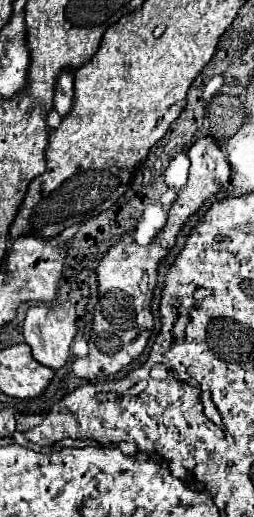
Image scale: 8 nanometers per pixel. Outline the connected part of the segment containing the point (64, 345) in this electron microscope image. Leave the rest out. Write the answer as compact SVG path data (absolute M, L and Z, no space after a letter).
M61 303L61 305L33 305L27 309L25 313L25 321L23 321L23 337L25 343L31 347L33 357L51 367L51 369L59 369L67 363L69 357L69 345L75 337L75 307L73 303Z

